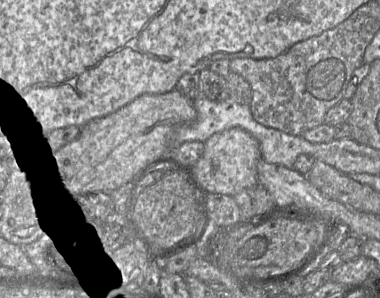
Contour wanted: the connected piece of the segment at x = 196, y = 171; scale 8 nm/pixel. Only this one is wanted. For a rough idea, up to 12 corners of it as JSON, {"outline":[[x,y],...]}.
{"outline":[[233,127],[214,133],[190,168],[206,194],[259,185],[260,144]]}

